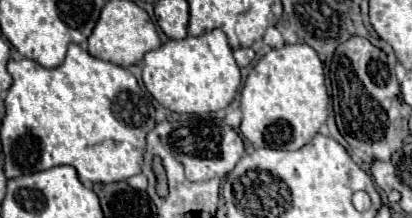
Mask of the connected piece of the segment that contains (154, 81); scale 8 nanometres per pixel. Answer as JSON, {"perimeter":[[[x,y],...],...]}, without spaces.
{"perimeter":[[[214,29],[198,37],[188,35],[180,41],[170,39],[158,51],[148,51],[144,57],[142,79],[148,93],[174,113],[212,113],[226,109],[240,87],[240,67],[232,57],[232,49],[224,31]]]}

